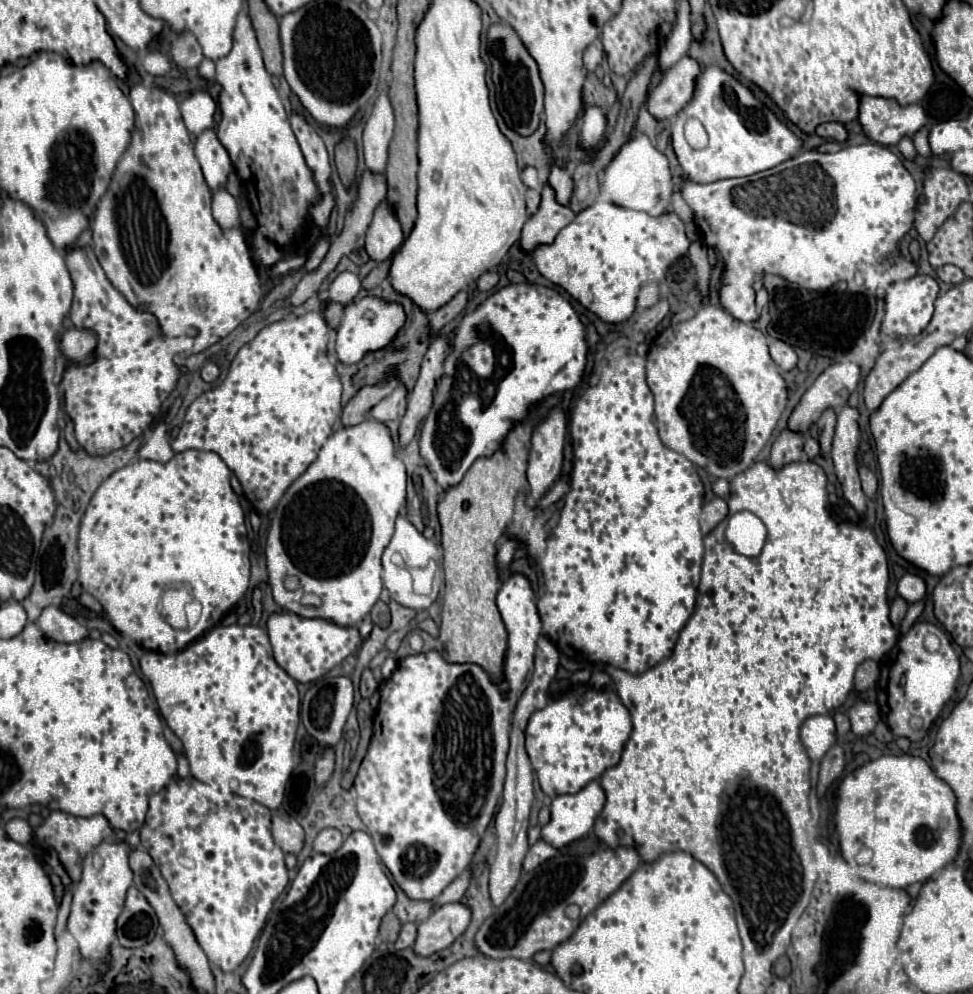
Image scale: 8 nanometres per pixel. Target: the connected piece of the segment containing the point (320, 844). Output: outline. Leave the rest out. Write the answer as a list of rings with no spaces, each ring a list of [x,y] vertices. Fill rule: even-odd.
[[[327,828],[321,830],[313,842],[313,850],[319,854],[333,854],[339,850],[339,846],[343,844],[343,834],[335,828]]]

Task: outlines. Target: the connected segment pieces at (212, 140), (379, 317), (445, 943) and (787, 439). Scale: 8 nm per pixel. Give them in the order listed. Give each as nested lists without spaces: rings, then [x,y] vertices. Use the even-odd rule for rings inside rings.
[[[205,130],[197,136],[195,142],[195,154],[199,158],[199,164],[203,168],[203,176],[207,186],[215,192],[227,184],[227,178],[231,172],[235,172],[235,166],[219,142],[215,130]]]
[[[365,296],[365,298],[357,298],[357,300],[349,302],[345,306],[341,326],[337,330],[337,356],[339,356],[339,360],[345,364],[357,364],[363,360],[365,354],[387,348],[389,344],[395,342],[399,330],[405,326],[405,320],[407,320],[407,316],[405,316],[405,310],[399,302],[387,302],[383,298],[373,298],[373,296]],[[365,310],[373,310],[375,318],[365,320],[363,318]]]
[[[455,902],[437,908],[427,920],[419,924],[417,940],[413,944],[415,954],[431,956],[435,952],[449,948],[455,942],[455,938],[465,932],[469,920],[471,912],[463,904]]]
[[[785,428],[773,442],[769,464],[773,468],[781,468],[783,464],[797,462],[803,458],[803,434]]]

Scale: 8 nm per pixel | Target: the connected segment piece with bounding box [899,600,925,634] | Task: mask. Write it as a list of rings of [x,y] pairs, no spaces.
[[[924,600],[909,605],[907,613],[901,622],[901,628],[899,628],[902,634],[905,634],[911,629],[916,620],[922,614],[924,607],[925,607]]]

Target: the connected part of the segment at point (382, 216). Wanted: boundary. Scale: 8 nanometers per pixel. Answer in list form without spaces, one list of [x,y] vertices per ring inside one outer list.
[[[383,200],[377,206],[375,216],[369,224],[365,250],[371,256],[371,260],[383,262],[383,260],[391,258],[397,252],[401,242],[403,242],[401,224],[399,224],[397,216],[393,214],[393,210],[389,208],[389,202]]]

